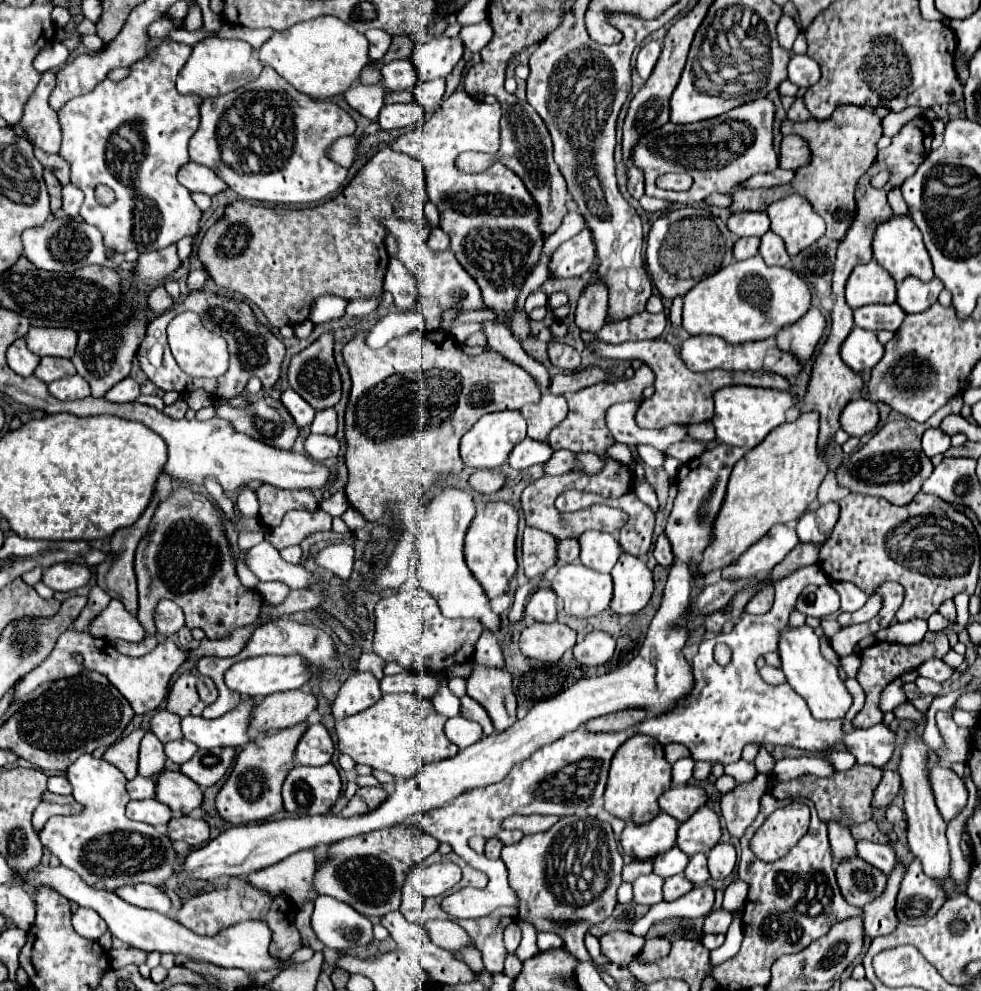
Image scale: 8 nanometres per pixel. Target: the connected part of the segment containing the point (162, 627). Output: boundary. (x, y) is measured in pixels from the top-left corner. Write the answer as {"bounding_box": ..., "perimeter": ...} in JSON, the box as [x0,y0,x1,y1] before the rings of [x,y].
{"bounding_box":[155,601,185,637],"perimeter":[[[161,601],[157,603],[155,607],[155,627],[161,635],[169,637],[173,633],[177,633],[183,625],[185,625],[185,617],[183,617],[183,611],[173,603],[173,601]]]}

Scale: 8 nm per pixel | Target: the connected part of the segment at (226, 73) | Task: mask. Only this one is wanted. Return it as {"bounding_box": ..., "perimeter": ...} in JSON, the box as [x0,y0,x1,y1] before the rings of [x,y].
{"bounding_box":[177,37,263,99],"perimeter":[[[211,37],[193,47],[189,61],[185,63],[185,67],[181,69],[181,73],[177,77],[177,91],[195,93],[201,99],[225,95],[225,93],[235,91],[235,89],[243,87],[245,83],[257,79],[261,69],[263,69],[263,65],[257,59],[257,55],[249,43],[237,41],[237,39]]]}

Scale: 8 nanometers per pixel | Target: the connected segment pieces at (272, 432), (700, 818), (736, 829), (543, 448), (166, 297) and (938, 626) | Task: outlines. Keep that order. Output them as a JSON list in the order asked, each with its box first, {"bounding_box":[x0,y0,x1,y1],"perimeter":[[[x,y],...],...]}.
[{"bounding_box":[217,397,299,449],"perimeter":[[[273,397],[255,399],[247,407],[219,405],[217,417],[231,421],[235,431],[277,449],[291,449],[299,435],[299,429],[285,405]]]},{"bounding_box":[677,807,721,857],"perimeter":[[[701,807],[677,831],[677,847],[689,857],[695,853],[707,853],[721,839],[719,817],[713,809]]]},{"bounding_box":[721,773,769,837],"perimeter":[[[757,773],[753,781],[741,783],[721,795],[721,813],[733,837],[741,837],[759,813],[759,799],[767,791],[769,775]]]},{"bounding_box":[509,439,553,469],"perimeter":[[[523,439],[509,455],[509,465],[513,469],[527,469],[537,463],[545,463],[553,455],[553,449],[549,443],[537,443],[535,439]]]},{"bounding_box":[149,285,173,315],"perimeter":[[[161,285],[161,287],[157,287],[157,289],[153,289],[153,293],[149,295],[149,305],[151,305],[151,309],[157,313],[157,315],[161,315],[163,311],[167,311],[171,305],[173,305],[173,297],[165,291],[165,287]]]},{"bounding_box":[928,612,952,632],"perimeter":[[[935,612],[931,617],[929,617],[928,621],[928,630],[931,632],[942,631],[946,627],[952,625],[950,621],[945,618],[942,618],[941,614]]]}]

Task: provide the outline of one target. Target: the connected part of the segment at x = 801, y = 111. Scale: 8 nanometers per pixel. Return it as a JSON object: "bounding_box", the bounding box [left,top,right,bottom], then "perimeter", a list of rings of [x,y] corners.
{"bounding_box":[787,99,811,121],"perimeter":[[[795,99],[795,103],[791,105],[791,109],[789,109],[789,113],[787,113],[787,117],[791,119],[791,121],[805,121],[805,119],[811,119],[811,115],[809,115],[809,111],[807,111],[807,107],[805,107],[805,103],[803,103],[803,99]]]}

